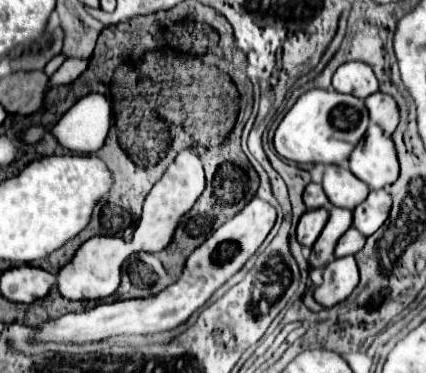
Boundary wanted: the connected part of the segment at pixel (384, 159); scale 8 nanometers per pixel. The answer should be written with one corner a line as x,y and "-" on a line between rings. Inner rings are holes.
370,125
364,139
350,155
350,171
368,183
370,189
382,189
398,179
400,167
396,157
396,145
392,137
386,137
382,127

